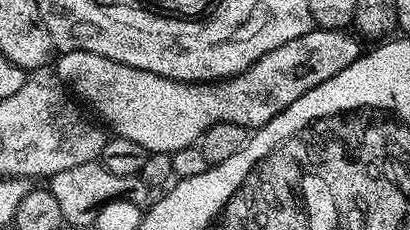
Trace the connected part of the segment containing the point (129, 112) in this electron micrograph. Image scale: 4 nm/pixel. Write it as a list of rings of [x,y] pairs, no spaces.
[[[314,27],[307,34],[268,52],[263,58],[256,60],[246,72],[241,72],[238,76],[230,77],[226,81],[213,85],[163,78],[159,74],[151,74],[151,70],[139,70],[135,66],[127,66],[123,62],[115,62],[111,58],[103,58],[99,54],[91,54],[87,50],[60,53],[56,57],[56,60],[58,59],[57,76],[62,80],[60,83],[78,101],[86,100],[109,123],[108,131],[113,136],[131,138],[131,142],[139,142],[139,146],[143,146],[149,153],[167,152],[172,154],[175,150],[183,150],[196,145],[200,141],[201,135],[212,124],[235,122],[250,130],[263,127],[267,122],[271,122],[271,118],[275,118],[275,114],[287,110],[287,106],[291,106],[291,102],[295,102],[295,98],[303,98],[303,94],[307,94],[307,90],[315,90],[315,86],[327,82],[327,78],[335,78],[335,74],[339,74],[339,70],[347,70],[347,66],[351,66],[351,62],[355,62],[363,55],[363,47],[361,48],[360,42],[362,43],[349,30]]]

